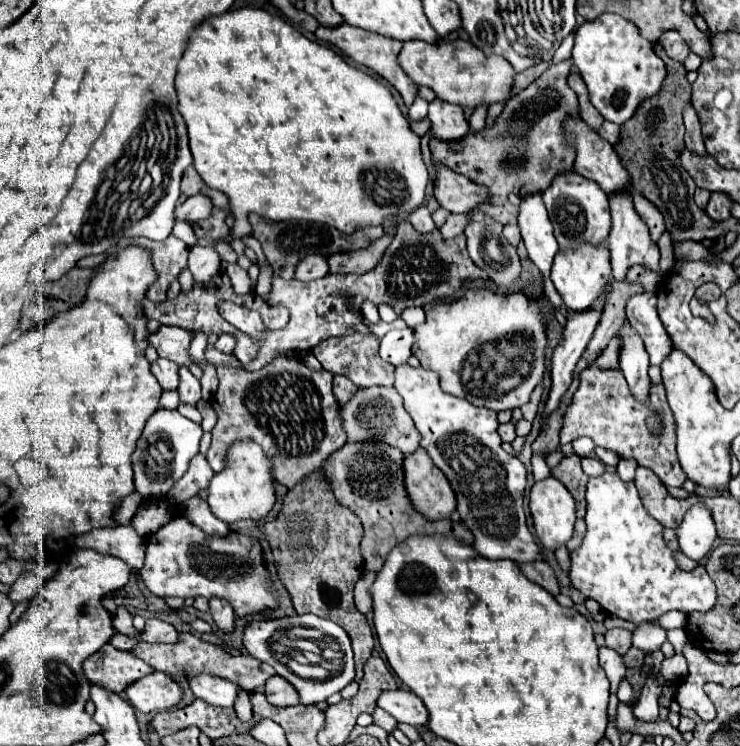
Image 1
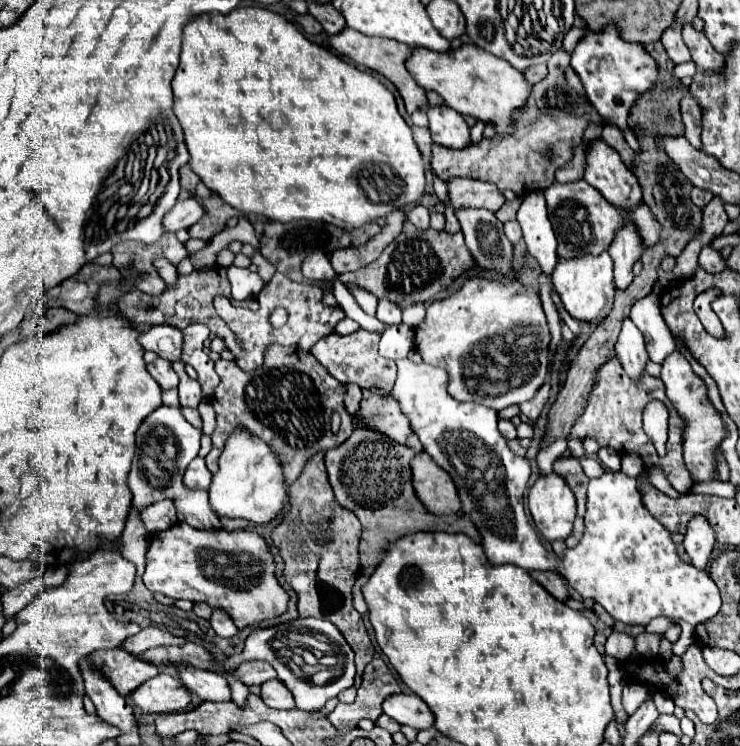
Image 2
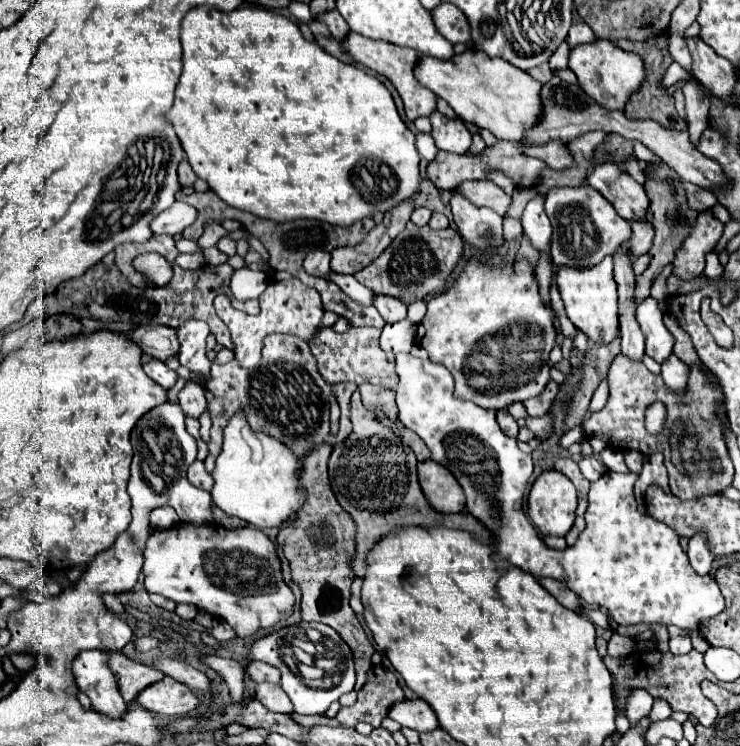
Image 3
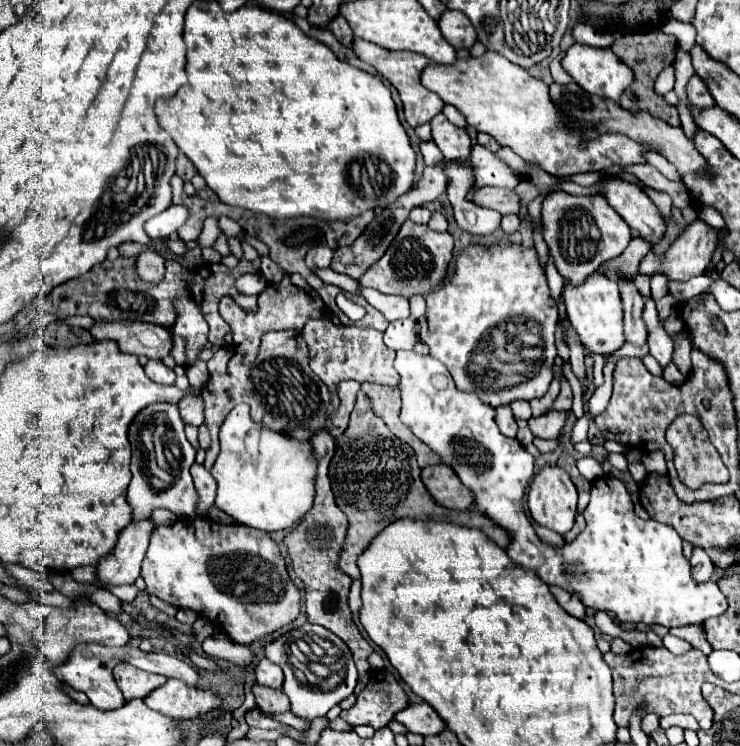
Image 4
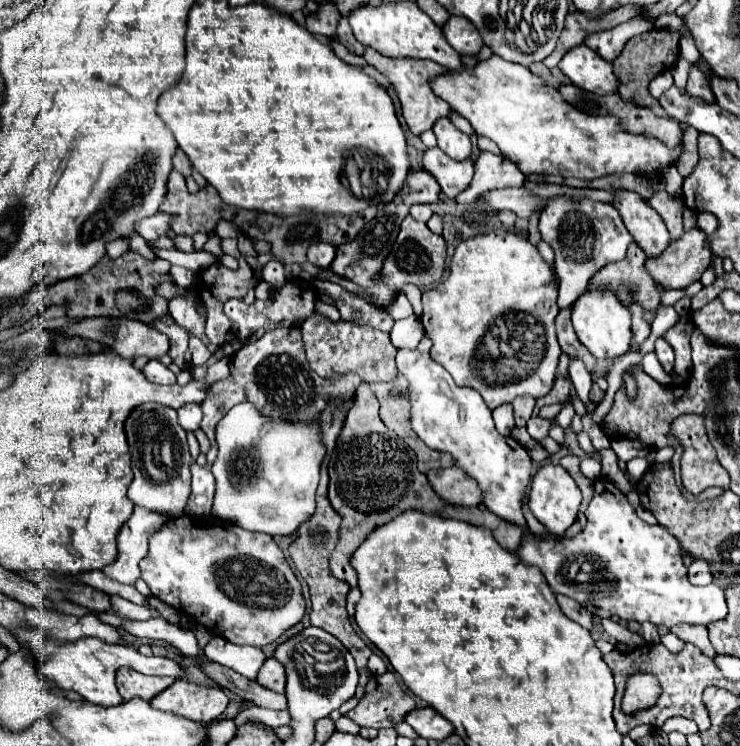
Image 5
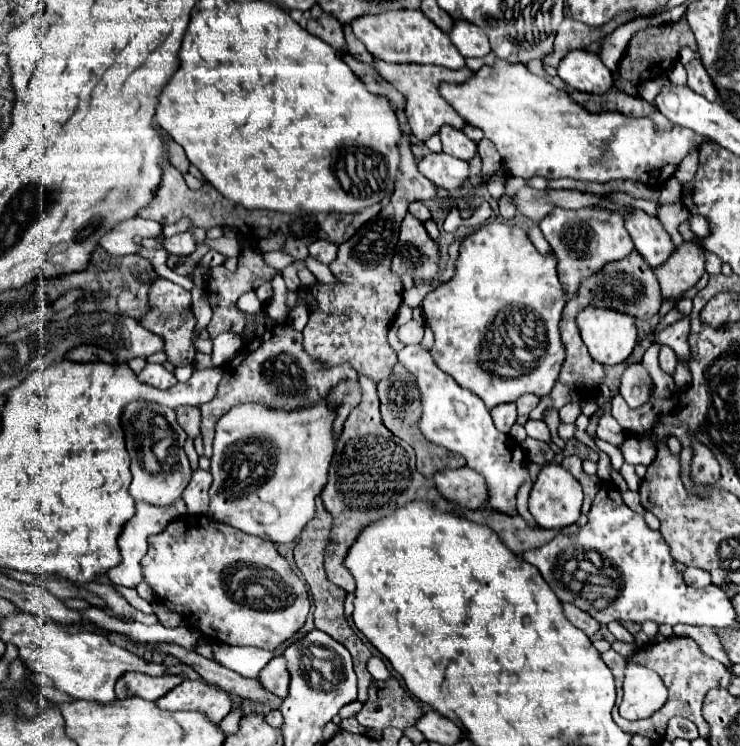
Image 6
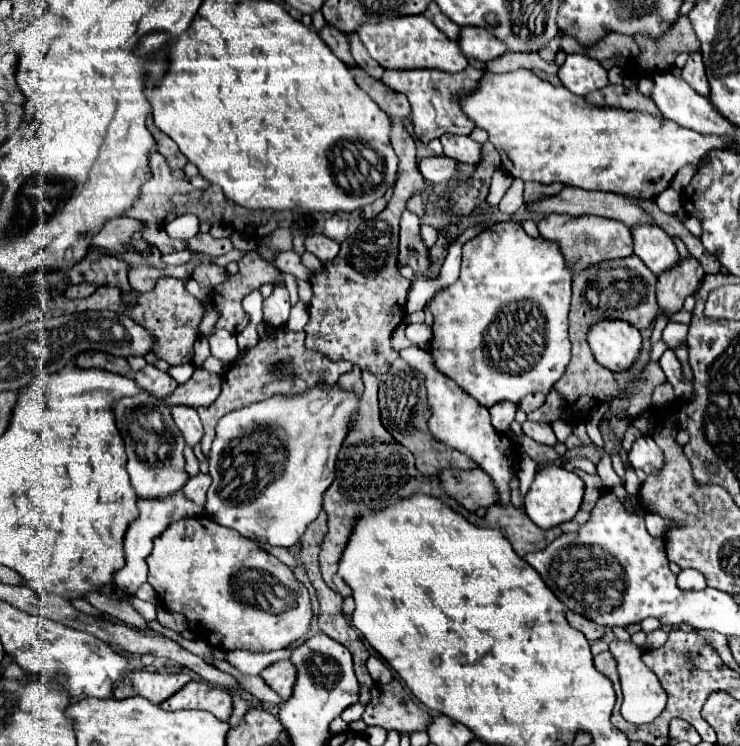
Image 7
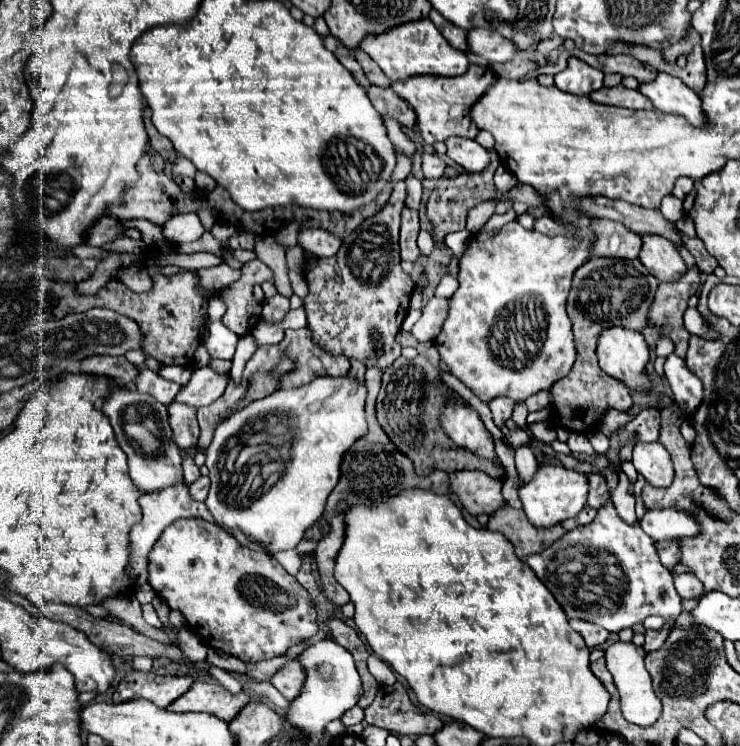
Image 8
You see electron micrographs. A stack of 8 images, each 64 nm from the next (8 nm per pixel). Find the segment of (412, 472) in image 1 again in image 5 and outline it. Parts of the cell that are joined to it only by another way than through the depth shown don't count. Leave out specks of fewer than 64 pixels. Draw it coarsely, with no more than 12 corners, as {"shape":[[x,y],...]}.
{"shape":[[456,466],[430,470],[434,492],[448,504],[478,506],[482,492]]}

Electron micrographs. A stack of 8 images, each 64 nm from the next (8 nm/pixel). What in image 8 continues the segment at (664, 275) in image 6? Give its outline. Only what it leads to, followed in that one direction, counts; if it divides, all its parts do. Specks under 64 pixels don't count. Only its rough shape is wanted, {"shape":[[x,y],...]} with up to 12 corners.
{"shape":[[698,266],[674,282],[660,282],[650,324],[674,340],[686,358],[688,330],[682,314],[700,286]]}

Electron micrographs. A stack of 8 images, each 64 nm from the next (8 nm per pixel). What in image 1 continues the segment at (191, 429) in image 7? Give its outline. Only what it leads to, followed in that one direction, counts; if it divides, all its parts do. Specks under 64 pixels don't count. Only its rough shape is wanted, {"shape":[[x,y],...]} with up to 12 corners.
{"shape":[[180,368],[180,400],[196,404],[202,398],[200,380]]}

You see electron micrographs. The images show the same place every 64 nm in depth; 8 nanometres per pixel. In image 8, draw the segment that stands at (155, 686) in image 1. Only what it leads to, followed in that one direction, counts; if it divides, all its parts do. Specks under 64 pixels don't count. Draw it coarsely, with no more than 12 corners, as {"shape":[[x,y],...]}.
{"shape":[[196,680],[170,712],[210,712],[230,722],[248,692],[230,694],[218,682]]}

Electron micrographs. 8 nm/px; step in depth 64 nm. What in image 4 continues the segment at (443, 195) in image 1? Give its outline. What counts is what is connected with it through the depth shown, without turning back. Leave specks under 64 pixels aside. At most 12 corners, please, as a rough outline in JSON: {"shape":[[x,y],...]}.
{"shape":[[472,186],[472,202],[498,210],[518,212],[518,194],[512,190]]}

